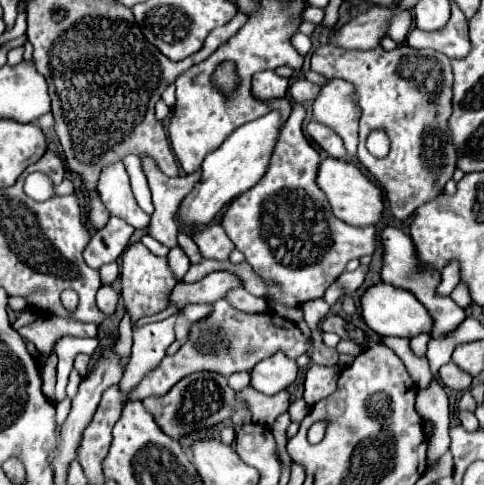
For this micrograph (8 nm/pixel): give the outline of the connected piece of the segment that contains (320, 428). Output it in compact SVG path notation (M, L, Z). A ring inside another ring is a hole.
M316 421L310 429L308 429L308 441L310 443L320 443L322 441L322 437L324 437L324 433L326 433L326 421Z

